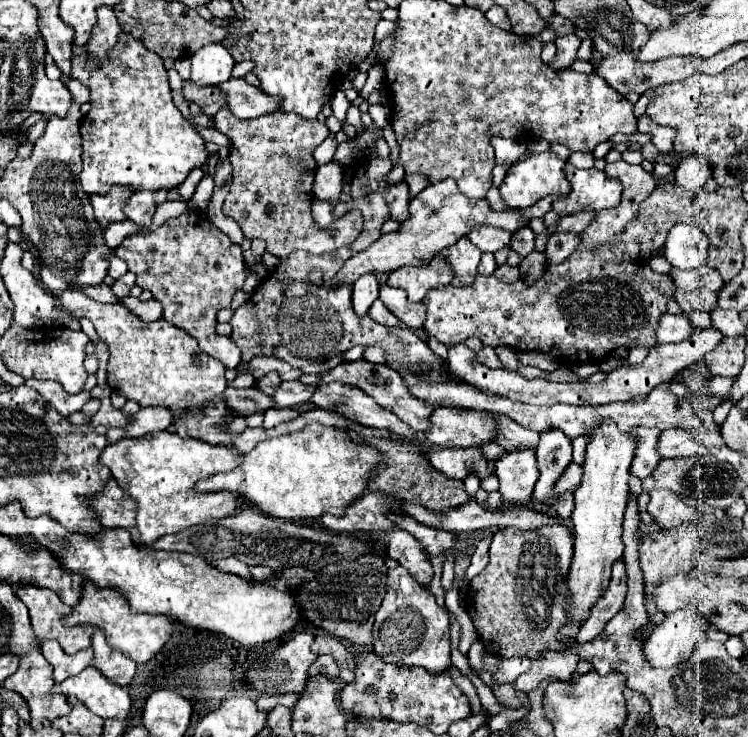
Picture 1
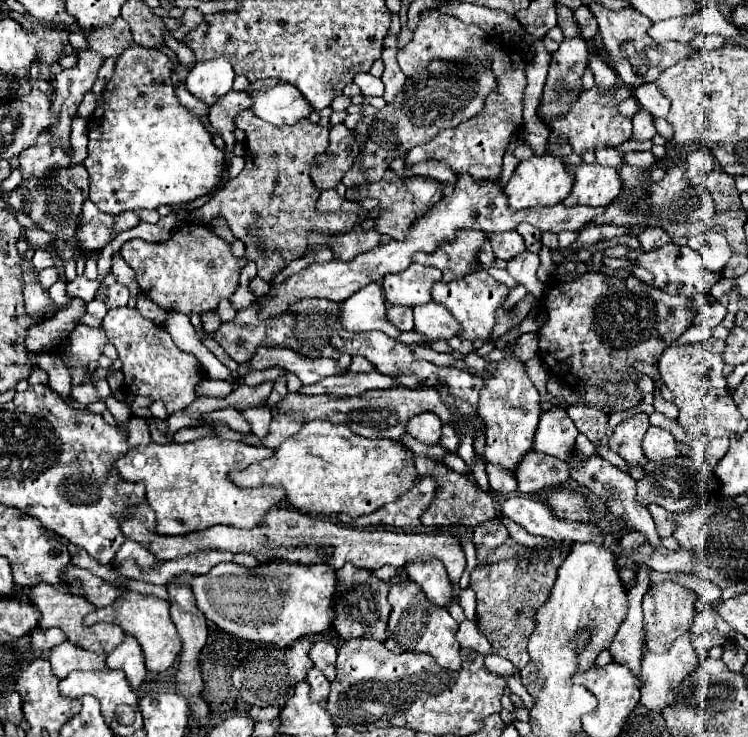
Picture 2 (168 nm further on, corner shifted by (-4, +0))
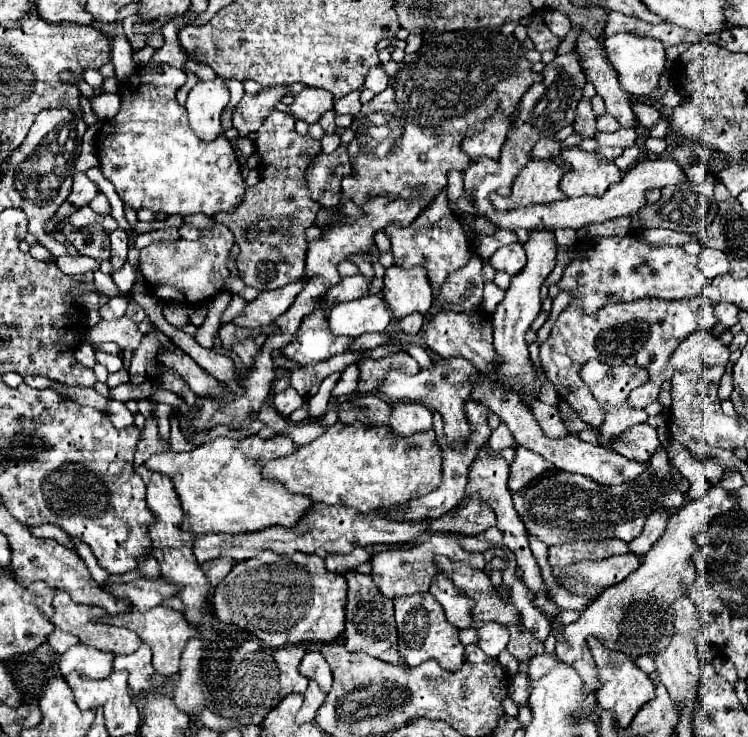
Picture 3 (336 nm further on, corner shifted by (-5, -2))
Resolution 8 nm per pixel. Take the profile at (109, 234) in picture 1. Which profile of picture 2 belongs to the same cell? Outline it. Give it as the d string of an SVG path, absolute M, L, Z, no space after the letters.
M118 255L112 259L112 273L116 275L118 283L126 285L130 289L130 297L140 297L140 287L136 285L136 275L132 273L132 269L124 263L124 259Z

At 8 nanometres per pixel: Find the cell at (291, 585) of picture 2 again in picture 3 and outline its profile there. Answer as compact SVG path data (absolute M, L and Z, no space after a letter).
M261 551L261 555L237 563L229 575L217 583L211 595L211 605L219 621L251 631L257 639L265 641L267 647L285 647L301 641L335 641L345 629L345 595L345 577L327 571L325 561L319 555L299 551L293 555L277 555L273 551Z

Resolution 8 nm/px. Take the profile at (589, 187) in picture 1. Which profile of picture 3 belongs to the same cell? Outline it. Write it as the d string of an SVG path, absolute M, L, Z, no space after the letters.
M571 147L571 149L561 151L561 159L563 159L565 165L569 165L567 173L561 179L561 191L567 197L583 197L583 195L597 197L597 195L603 195L613 183L619 183L623 179L621 169L615 163L599 159L597 153L585 153L585 151L577 149L577 147Z

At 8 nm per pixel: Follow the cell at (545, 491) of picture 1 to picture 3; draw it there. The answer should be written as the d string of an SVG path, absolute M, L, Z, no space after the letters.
M537 401L537 403L533 403L531 411L533 411L537 423L541 425L541 429L543 429L543 433L545 433L547 437L557 439L557 437L565 437L565 435L569 433L569 431L565 429L561 417L559 417L557 407L551 407L551 405L545 405L545 403Z

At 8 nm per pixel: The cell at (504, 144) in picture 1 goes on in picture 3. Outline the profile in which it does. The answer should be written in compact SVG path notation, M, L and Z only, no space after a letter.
M543 137L535 143L529 157L531 159L557 159L561 155L561 143L553 137Z

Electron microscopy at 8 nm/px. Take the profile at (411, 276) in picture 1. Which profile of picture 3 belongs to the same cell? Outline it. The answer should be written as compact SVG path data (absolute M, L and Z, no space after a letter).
M393 265L385 271L383 283L383 299L397 319L413 311L419 311L421 315L429 313L433 289L429 285L425 267L403 269L399 265Z

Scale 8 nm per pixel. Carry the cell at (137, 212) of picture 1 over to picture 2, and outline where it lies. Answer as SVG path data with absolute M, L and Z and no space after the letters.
M124 211L124 213L120 213L120 215L114 217L114 229L116 229L116 233L132 229L138 223L140 223L140 219L138 219L138 215L134 211Z

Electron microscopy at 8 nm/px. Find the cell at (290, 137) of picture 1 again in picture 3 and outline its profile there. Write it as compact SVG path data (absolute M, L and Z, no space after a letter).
M273 109L261 125L255 145L257 153L261 155L259 183L245 189L245 197L233 209L233 213L215 213L213 219L229 227L241 247L237 257L241 279L259 291L269 291L285 287L287 283L301 279L305 273L305 231L313 225L313 219L321 207L311 199L309 187L305 183L305 171L311 159L321 155L321 141L309 135L299 135L295 131L293 117Z

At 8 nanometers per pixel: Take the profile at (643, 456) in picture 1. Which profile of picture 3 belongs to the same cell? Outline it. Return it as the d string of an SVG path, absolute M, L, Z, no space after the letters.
M589 361L589 363L581 369L581 377L583 377L585 383L591 387L595 399L597 399L601 405L605 405L607 419L605 419L605 423L601 425L601 435L603 435L603 439L613 441L613 439L621 437L625 431L629 431L633 425L647 421L647 413L645 413L645 411L637 411L637 409L631 409L631 407L627 405L627 395L629 395L629 391L647 381L645 369L631 367L631 365L609 367L609 365L599 363L599 361Z

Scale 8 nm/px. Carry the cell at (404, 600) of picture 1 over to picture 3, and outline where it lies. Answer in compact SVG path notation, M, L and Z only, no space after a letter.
M417 593L409 597L397 597L395 599L395 621L399 631L399 655L409 665L415 667L427 659L435 659L443 669L457 671L461 663L465 661L463 655L463 643L459 641L459 629L449 625L441 605L433 599L431 593Z

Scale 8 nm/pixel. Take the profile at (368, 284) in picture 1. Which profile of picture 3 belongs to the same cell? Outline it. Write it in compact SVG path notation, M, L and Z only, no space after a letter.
M365 295L365 299L355 299L349 303L337 303L337 307L329 309L329 329L333 335L347 335L347 337L359 337L363 333L371 331L385 331L391 323L393 315L387 307L387 303L379 295Z

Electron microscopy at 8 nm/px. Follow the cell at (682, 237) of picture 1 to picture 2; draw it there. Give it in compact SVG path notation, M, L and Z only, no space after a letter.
M706 231L706 233L700 233L692 239L688 239L688 245L692 249L696 249L702 259L704 259L704 265L712 271L712 273L722 273L724 265L728 263L730 259L730 247L728 247L728 241L720 235L720 233L714 233L714 231Z

